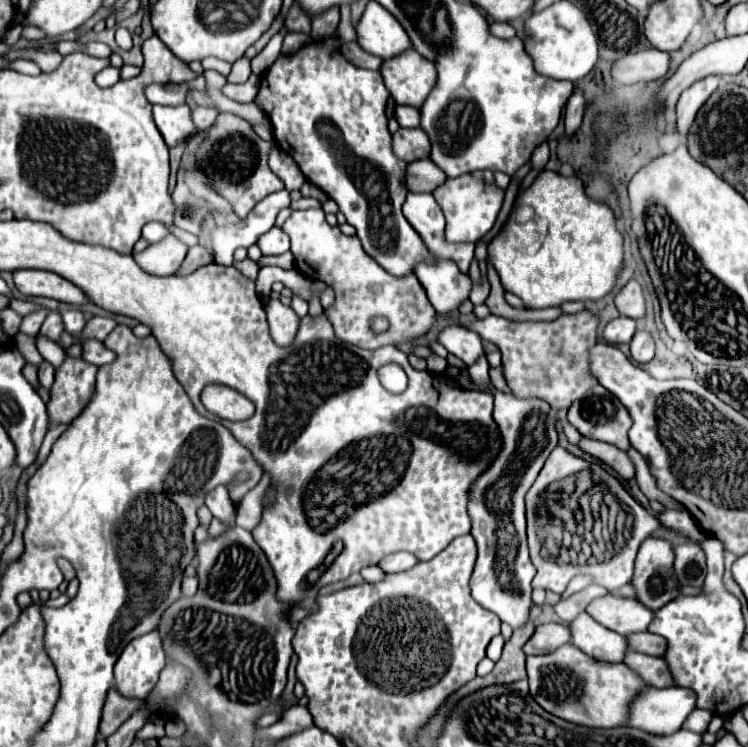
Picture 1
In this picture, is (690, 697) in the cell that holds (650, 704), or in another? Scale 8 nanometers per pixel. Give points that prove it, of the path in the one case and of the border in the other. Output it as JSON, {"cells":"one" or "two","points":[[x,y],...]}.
{"cells":"one","points":[[671,703]]}

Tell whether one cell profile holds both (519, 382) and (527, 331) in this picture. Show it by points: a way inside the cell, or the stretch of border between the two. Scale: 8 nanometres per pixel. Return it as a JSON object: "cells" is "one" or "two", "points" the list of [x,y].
{"cells":"one","points":[[536,369]]}

